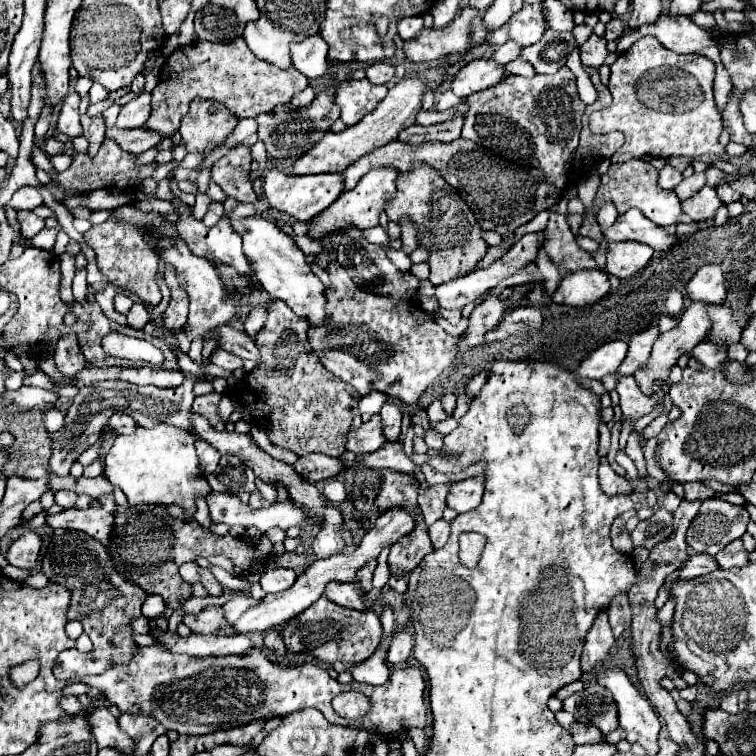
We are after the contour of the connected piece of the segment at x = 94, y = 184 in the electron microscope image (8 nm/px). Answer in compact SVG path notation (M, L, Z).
M105 139L97 157L89 157L85 153L75 153L73 155L73 163L67 171L63 173L55 173L51 175L57 183L65 185L65 187L75 187L75 189L105 189L105 187L117 187L117 189L127 189L127 187L139 187L143 179L151 177L153 169L157 163L149 163L139 167L135 163L135 157L127 151L123 151L113 139Z

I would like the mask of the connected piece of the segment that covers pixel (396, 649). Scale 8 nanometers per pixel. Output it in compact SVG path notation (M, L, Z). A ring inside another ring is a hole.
M401 631L397 633L393 639L391 639L391 645L389 645L389 663L391 665L397 665L397 663L403 663L409 653L413 649L413 635L407 633L407 631Z

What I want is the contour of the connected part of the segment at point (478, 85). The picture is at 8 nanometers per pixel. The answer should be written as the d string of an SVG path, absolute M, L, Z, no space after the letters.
M477 59L467 63L459 73L457 79L453 79L451 89L455 95L459 97L469 97L473 93L485 91L497 83L501 83L503 79L507 79L509 73L505 73L505 67L491 61L491 59Z

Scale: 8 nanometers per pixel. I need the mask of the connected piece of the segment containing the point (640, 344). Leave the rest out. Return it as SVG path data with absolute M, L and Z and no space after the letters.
M651 321L647 329L635 333L627 343L629 349L627 349L627 357L623 359L623 365L619 365L619 375L633 375L639 365L645 365L657 337L659 337L657 321Z

